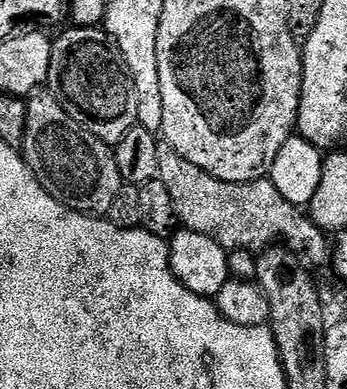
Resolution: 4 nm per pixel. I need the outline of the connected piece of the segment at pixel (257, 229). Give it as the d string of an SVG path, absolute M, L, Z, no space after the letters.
M161 144L156 178L166 184L166 192L170 192L170 200L174 200L177 223L185 230L208 236L227 252L259 252L281 242L305 259L320 262L329 257L330 242L324 239L327 238L325 231L315 226L301 207L282 200L278 188L274 188L267 177L252 182L223 182L178 156L172 146Z

